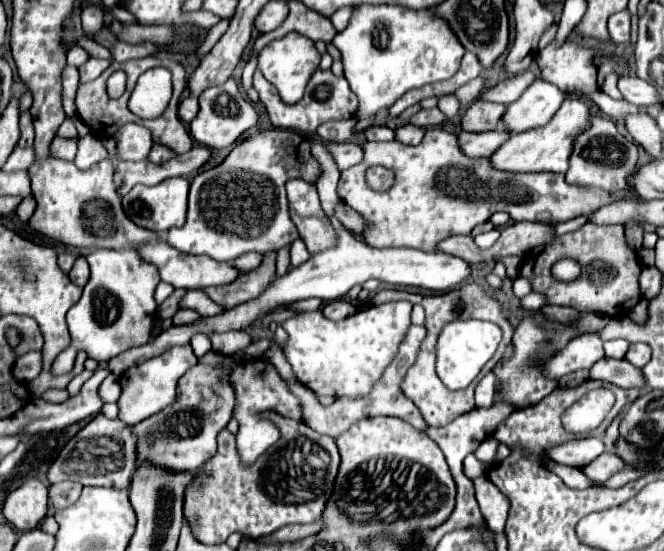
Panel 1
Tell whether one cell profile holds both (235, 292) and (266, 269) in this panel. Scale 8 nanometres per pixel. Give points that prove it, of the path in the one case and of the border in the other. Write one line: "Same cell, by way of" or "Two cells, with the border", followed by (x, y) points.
Same cell, by way of (250, 286)

